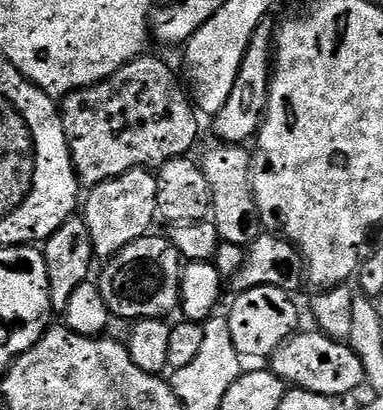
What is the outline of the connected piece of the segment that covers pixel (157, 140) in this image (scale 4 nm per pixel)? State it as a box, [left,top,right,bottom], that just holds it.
[59,54,199,189]

